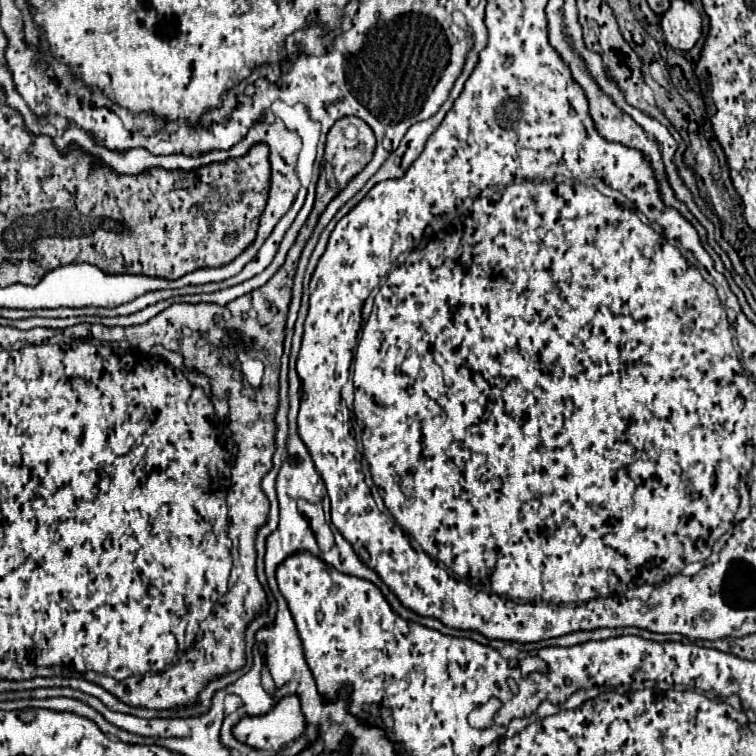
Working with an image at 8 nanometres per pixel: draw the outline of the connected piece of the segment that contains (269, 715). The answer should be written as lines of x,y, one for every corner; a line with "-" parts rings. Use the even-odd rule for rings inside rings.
295,693
281,697
271,707
271,711
267,711
265,715
253,715
253,717
245,715
245,717
241,717
239,723
233,727
233,735
235,735
237,741
241,741
241,743
245,743
245,745
249,745
257,751
273,751
273,753
279,753
281,749
295,743
305,733
307,733
307,721
305,721
303,711
301,711
299,695
295,695

